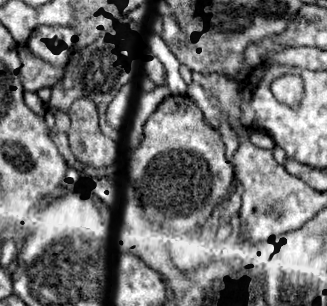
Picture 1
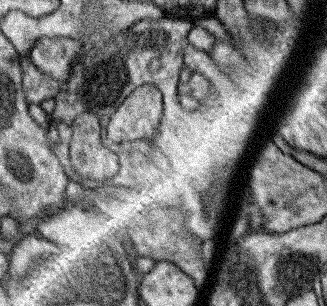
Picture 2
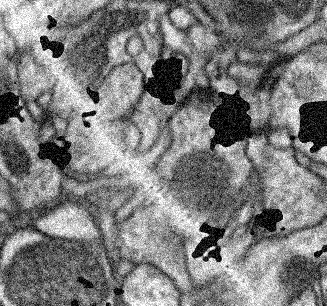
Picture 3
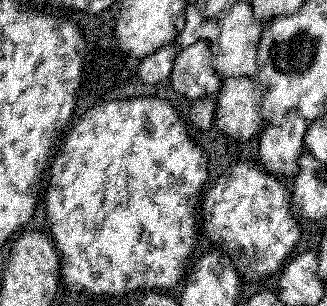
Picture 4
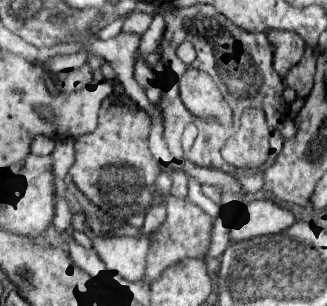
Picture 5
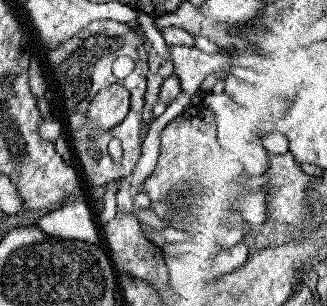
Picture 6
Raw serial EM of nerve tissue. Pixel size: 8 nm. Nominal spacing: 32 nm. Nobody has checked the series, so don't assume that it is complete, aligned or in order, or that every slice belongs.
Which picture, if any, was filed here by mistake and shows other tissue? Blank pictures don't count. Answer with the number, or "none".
4

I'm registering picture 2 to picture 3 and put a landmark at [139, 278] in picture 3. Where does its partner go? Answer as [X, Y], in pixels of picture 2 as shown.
[158, 276]

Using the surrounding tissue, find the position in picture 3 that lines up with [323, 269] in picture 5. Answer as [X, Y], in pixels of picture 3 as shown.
[8, 275]

